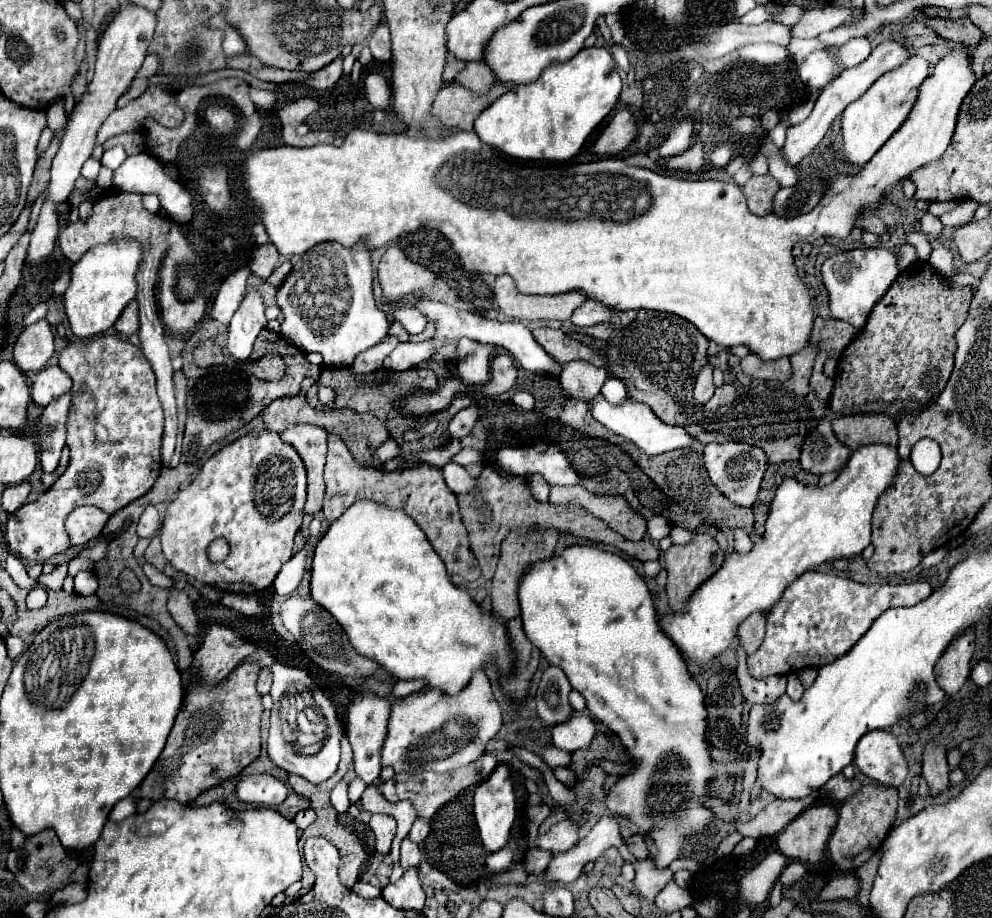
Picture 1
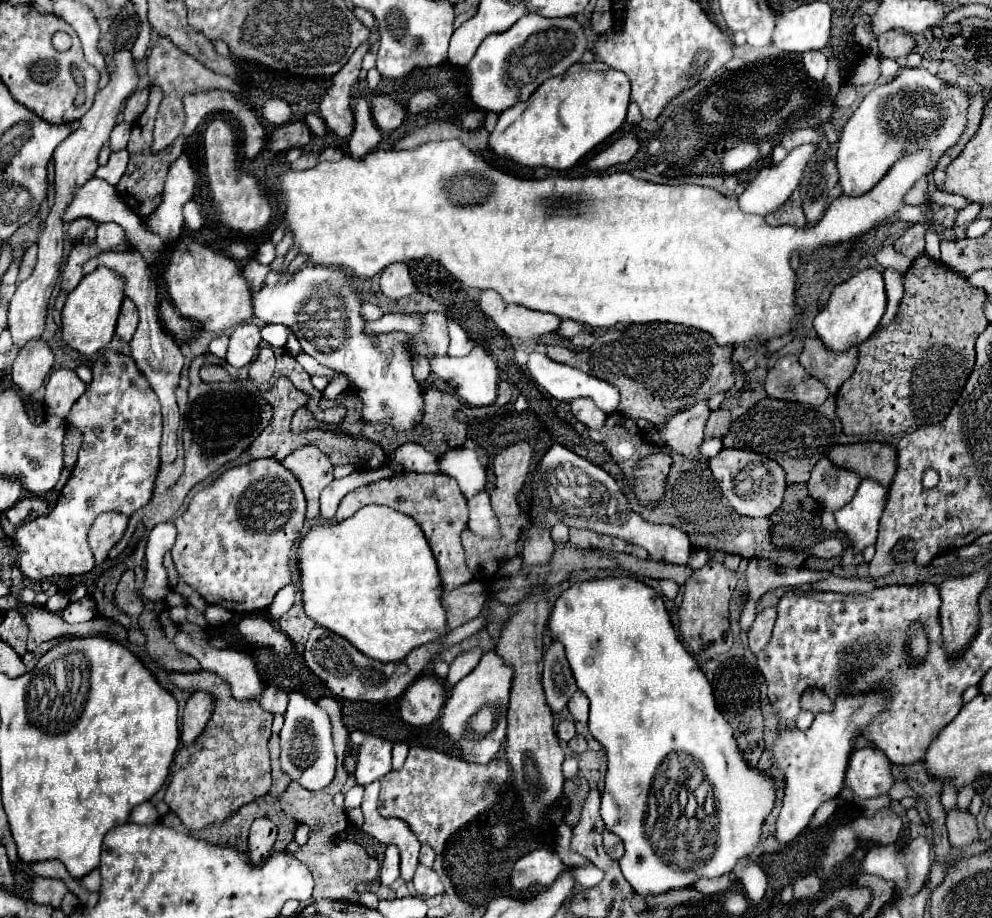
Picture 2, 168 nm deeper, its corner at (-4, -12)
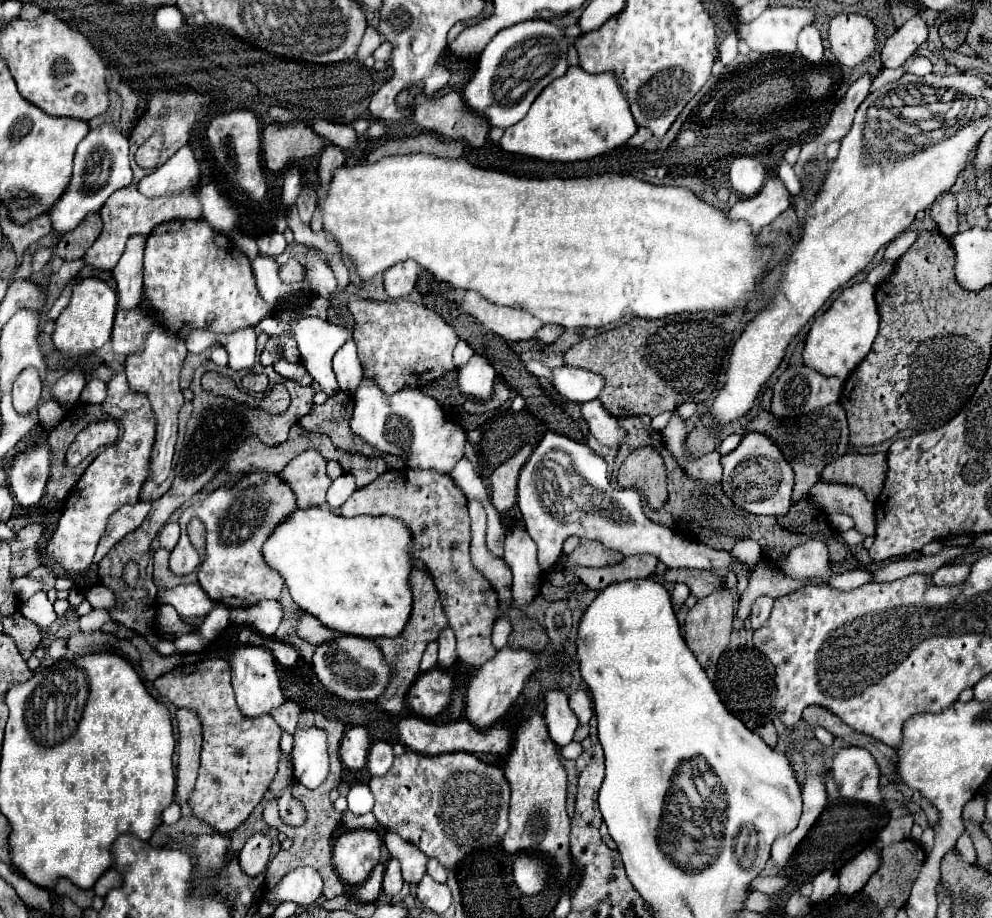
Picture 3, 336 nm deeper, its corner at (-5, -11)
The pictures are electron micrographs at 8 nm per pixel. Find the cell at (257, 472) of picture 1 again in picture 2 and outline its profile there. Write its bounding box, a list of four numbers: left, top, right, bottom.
[171,460,305,612]

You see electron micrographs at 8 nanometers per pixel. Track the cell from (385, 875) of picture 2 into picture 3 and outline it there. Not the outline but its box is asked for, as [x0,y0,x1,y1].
[382,859,404,897]

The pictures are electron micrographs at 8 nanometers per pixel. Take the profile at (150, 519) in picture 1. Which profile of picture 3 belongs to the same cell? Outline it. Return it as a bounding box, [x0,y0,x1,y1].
[158,521,180,551]

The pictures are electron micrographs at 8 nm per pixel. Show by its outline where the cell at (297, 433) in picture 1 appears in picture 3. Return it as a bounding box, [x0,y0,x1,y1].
[280,449,332,509]

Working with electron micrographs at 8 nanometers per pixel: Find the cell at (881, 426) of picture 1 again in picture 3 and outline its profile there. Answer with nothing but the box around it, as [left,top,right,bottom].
[822,453,886,501]

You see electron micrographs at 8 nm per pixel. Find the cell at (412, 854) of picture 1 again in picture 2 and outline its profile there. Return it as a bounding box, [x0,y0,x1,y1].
[413,864,445,896]

